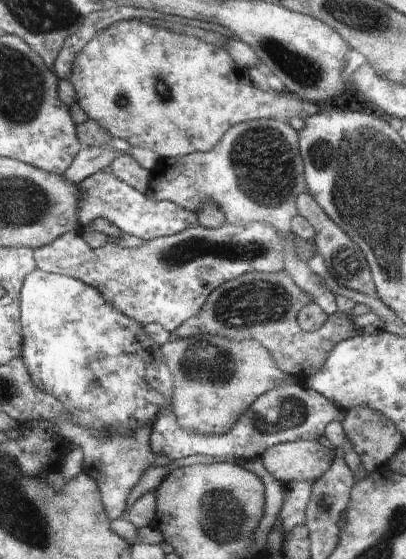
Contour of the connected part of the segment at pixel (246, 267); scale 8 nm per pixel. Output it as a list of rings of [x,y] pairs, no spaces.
[[[225,221],[220,227],[217,228],[205,228],[198,223],[198,225],[187,227],[184,231],[175,233],[171,236],[158,236],[157,238],[146,240],[145,242],[143,241],[138,247],[135,248],[124,248],[115,243],[107,243],[103,247],[93,249],[88,246],[88,243],[82,238],[81,234],[78,234],[77,231],[70,231],[66,234],[62,234],[56,239],[53,239],[50,243],[37,247],[34,250],[34,255],[35,265],[38,269],[44,270],[45,272],[52,272],[53,274],[64,274],[66,276],[79,279],[82,283],[98,289],[98,291],[124,315],[135,319],[143,326],[148,325],[148,323],[160,323],[162,327],[168,329],[168,331],[172,333],[176,331],[177,327],[183,321],[186,321],[189,317],[192,317],[204,305],[206,298],[212,293],[212,290],[220,287],[224,282],[236,279],[237,277],[240,277],[240,275],[247,274],[248,272],[275,272],[284,269],[284,246],[285,240],[277,234],[275,228],[269,226],[267,223],[252,222],[251,224],[240,223],[239,225],[236,225]]]

